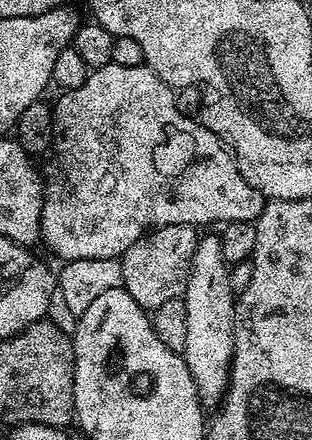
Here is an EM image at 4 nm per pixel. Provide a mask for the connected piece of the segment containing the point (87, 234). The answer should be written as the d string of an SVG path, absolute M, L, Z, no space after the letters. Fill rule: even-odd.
M111 63L101 68L93 68L89 71L86 82L77 88L69 88L59 93L60 97L54 101L52 109L52 173L47 173L44 180L44 201L42 202L42 218L40 219L40 238L43 247L48 247L56 256L61 256L61 261L67 262L78 259L114 259L123 257L124 252L138 238L154 228L162 226L174 226L175 224L212 224L215 220L227 222L230 220L255 221L262 214L266 198L254 186L246 182L239 167L223 140L201 124L199 119L187 116L182 109L176 105L177 93L158 74L154 74L151 68L144 64L138 66L118 66Z

